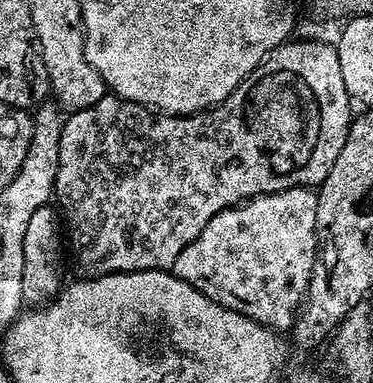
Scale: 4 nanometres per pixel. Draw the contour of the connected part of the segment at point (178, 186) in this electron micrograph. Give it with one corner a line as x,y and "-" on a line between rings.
286,41
270,52
268,58
244,78
239,88
235,88
235,92
227,96
227,100
212,106
209,110
201,110
197,114
163,114
134,102
126,102
112,92
106,92
99,104
91,104
91,108
86,110
72,111
62,121
59,136
59,168
53,185
55,202
67,227
68,245
69,242
73,245
73,258
77,261
78,268
85,273
82,275
86,279
102,278
108,274
130,274
136,270
168,271
175,264
175,260
179,260
179,252
183,252
187,244
194,242
199,232
203,232
207,220
211,220
219,212
240,206
241,203
257,198
260,194
277,194
281,190
290,190
296,186
320,187
327,172
331,172
339,152
343,152
351,121
351,99
347,92
347,84
343,84
343,72
339,72
336,45
293,41

